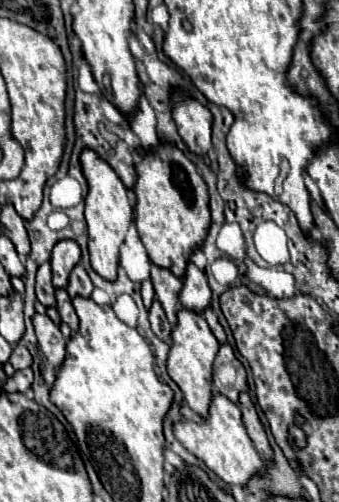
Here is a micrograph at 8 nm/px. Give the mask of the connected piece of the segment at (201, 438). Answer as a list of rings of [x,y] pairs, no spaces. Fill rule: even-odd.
[[[213,392],[211,404],[209,404],[209,414],[207,414],[207,418],[203,418],[203,422],[193,422],[193,420],[175,422],[173,434],[189,452],[193,452],[199,460],[203,460],[205,466],[211,468],[227,484],[245,486],[249,476],[255,474],[263,466],[261,456],[257,454],[251,438],[247,436],[247,432],[243,428],[239,406],[233,404],[227,396],[223,396],[219,392]]]

